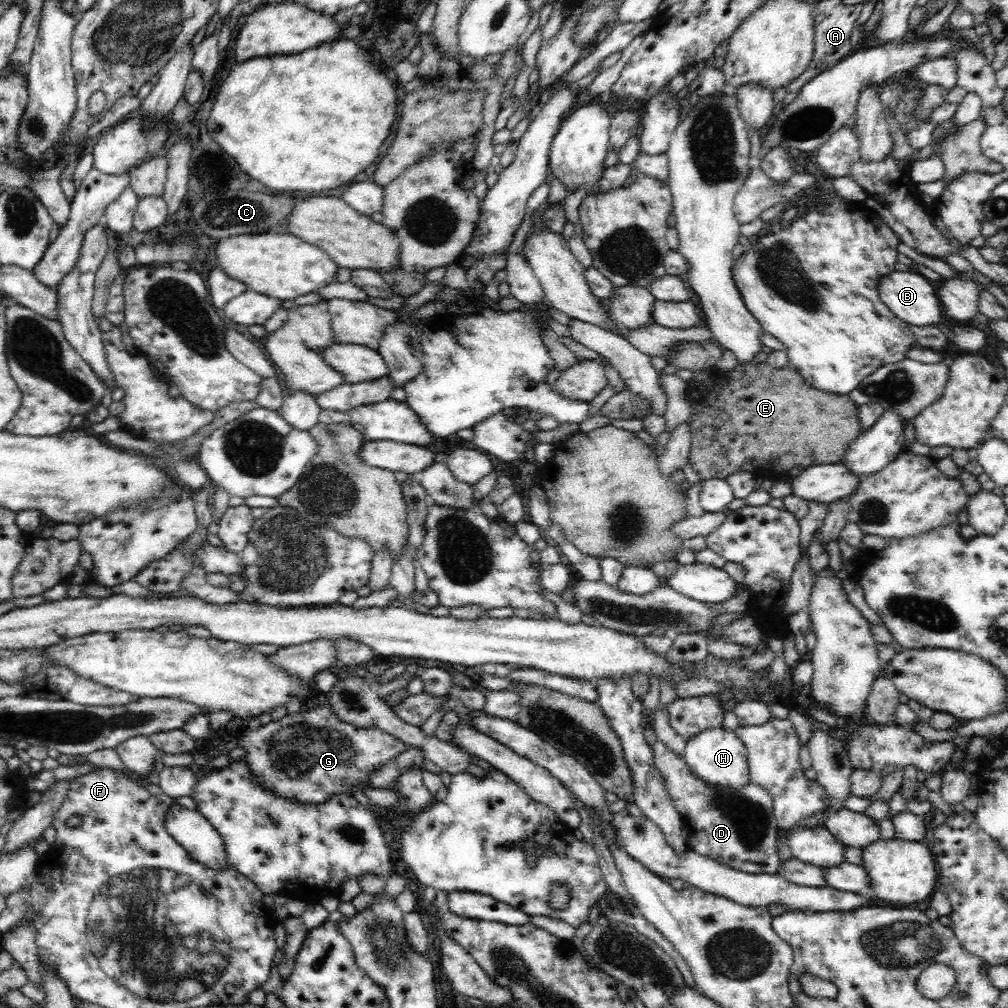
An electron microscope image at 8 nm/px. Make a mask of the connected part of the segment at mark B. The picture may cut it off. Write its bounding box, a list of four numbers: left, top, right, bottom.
[878,271,940,326]

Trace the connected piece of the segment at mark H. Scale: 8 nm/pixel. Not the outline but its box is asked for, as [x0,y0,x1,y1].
[683,729,751,791]

